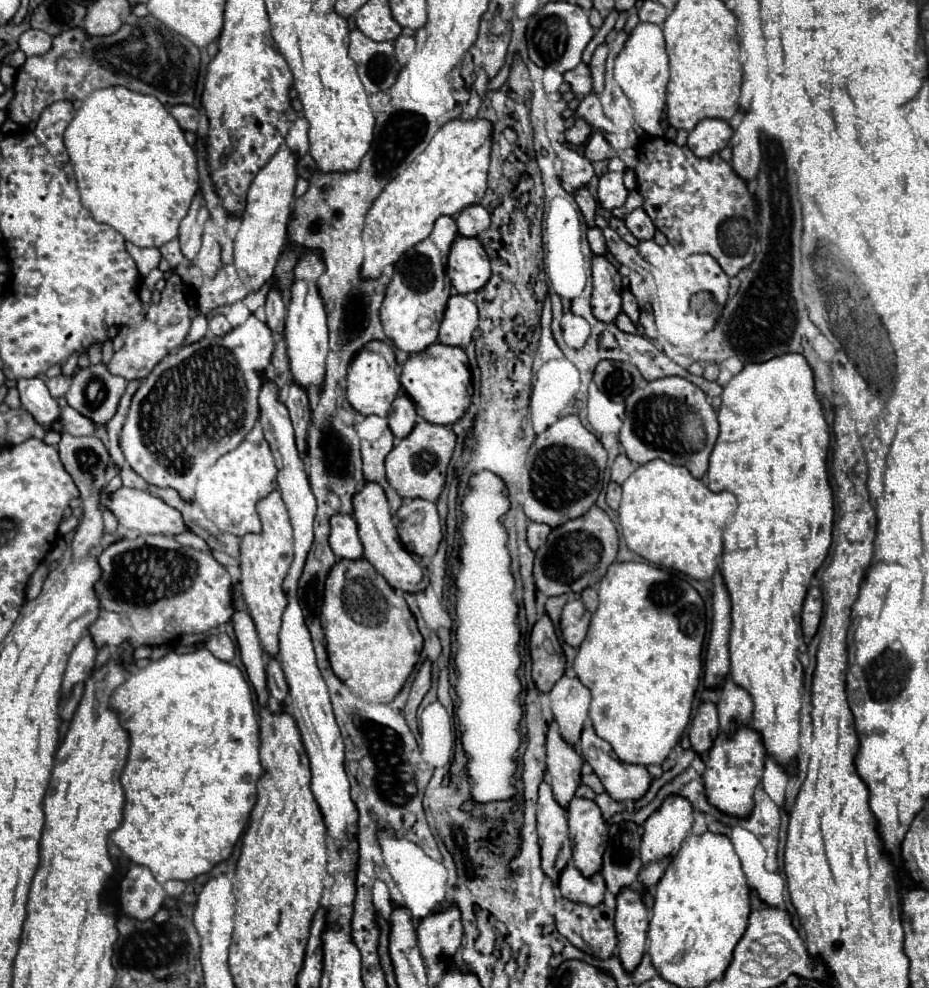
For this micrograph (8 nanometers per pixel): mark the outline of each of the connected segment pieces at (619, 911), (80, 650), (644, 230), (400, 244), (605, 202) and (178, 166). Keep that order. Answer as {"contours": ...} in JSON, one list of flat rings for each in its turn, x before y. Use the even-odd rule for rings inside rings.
{"contours":[[[626,887,616,895,616,933,618,933,618,957,626,971,634,971,644,955,648,931,648,909,642,901,642,893]],[[86,633,78,645,74,647,72,655,70,655,70,661,68,661,68,667,66,667,66,673,64,673,64,681,62,681,62,695,68,697,72,687,78,683,78,681,84,681,92,669,94,669,94,661,96,661,96,645,92,641,92,637]],[[640,207,640,209,634,209,624,221,626,221,626,227,630,229,630,233,632,233,636,239,644,241,644,239,652,239,652,237,654,237,656,227,654,227,654,223,650,221,648,213,646,213,642,207]],[[454,119,446,123,430,145,414,159,406,173,386,185,366,215,364,241,364,277,378,277,386,265,424,241,440,215,454,217,464,207,480,203,486,193,486,177,492,151,492,123,488,119]],[[606,173,598,183,598,202,601,207,612,211,622,207,628,197,628,189,622,183,622,173]],[[122,85,92,91,64,131,64,145,74,167,82,205,98,223,112,225,126,241,138,247,162,247,178,235,180,221,186,217,190,201,198,191,198,161,178,121,154,95,136,93]]]}

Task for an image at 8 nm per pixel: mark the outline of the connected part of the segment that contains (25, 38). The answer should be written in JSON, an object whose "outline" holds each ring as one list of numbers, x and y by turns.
{"outline":[[28,29,20,35,20,49,30,57,30,55,44,55,52,47,52,37,44,31,38,29]]}

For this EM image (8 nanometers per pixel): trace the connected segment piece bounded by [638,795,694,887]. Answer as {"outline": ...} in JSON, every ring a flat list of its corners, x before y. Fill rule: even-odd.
{"outline":[[670,795,664,799,664,803,644,821,644,835,642,835,642,847,640,847,640,859,642,859,642,869,640,869,640,881,644,887,652,887,660,881,662,873,666,871,666,865,670,863,670,857,678,853,684,837,690,833,694,825,694,807,686,797,680,795]]}

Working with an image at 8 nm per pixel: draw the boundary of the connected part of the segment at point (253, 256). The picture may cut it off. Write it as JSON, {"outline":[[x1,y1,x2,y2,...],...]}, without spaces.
{"outline":[[280,149,266,167,254,177,248,189,248,203,242,213,242,225,234,239,234,267,242,283,250,291,260,291,262,285,274,275,274,267,288,237,288,221,292,213,296,185,296,155,290,149]]}

